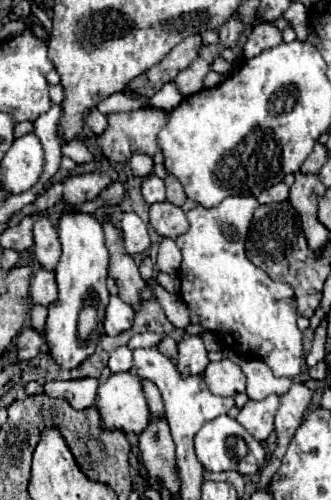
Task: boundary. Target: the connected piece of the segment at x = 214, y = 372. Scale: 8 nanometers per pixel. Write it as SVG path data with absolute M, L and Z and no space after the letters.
M221 360L221 362L211 362L205 372L205 382L209 390L217 396L237 396L245 392L245 374L239 364L231 360Z

